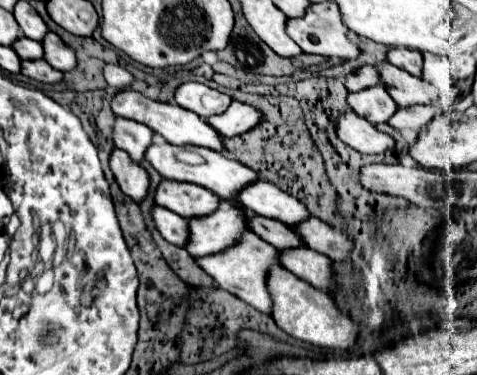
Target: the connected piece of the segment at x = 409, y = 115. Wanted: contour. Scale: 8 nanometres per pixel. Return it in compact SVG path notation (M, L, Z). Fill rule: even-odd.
M413 105L399 109L391 119L389 125L393 129L413 129L413 131L425 131L427 123L431 123L431 117L437 115L437 107L429 105Z

